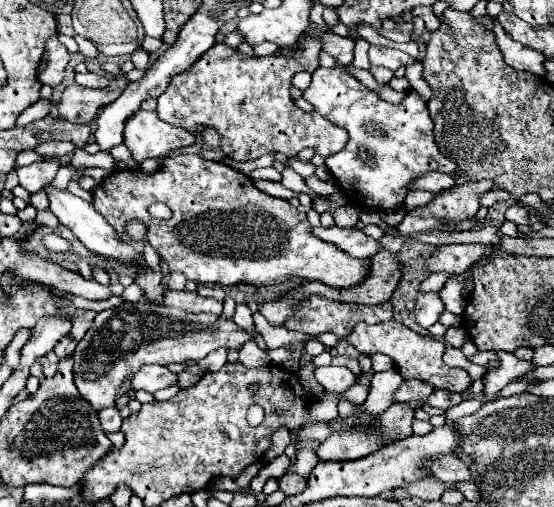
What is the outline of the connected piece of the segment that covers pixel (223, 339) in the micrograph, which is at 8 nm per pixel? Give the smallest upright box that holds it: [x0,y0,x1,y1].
[72,302,250,410]

